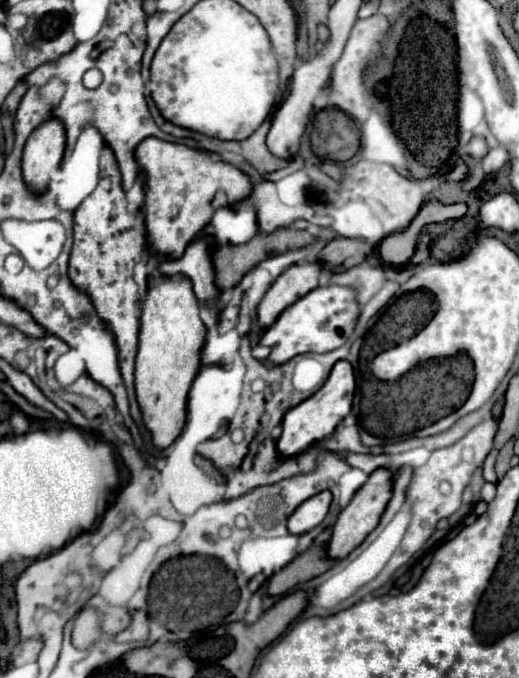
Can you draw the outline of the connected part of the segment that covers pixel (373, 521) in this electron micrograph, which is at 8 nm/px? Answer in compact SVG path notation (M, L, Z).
M380 467L378 471L372 471L368 481L354 493L352 501L340 511L338 521L334 525L334 533L332 533L332 539L328 543L328 555L330 557L344 559L352 549L356 549L368 537L370 531L374 531L374 527L378 525L378 521L386 509L386 503L392 497L392 479L394 479L394 473L386 467Z

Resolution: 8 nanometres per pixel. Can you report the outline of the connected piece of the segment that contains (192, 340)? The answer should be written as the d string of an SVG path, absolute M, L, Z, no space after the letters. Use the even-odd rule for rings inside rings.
M158 277L148 289L140 317L140 349L136 357L136 397L144 423L158 449L166 449L186 423L186 399L206 341L206 327L198 315L198 299L186 277Z

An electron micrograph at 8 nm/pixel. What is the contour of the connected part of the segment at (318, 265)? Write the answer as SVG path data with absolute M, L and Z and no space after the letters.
M312 261L312 263L288 267L272 283L272 287L266 291L266 295L258 303L258 309L256 309L258 325L264 329L270 327L286 307L296 303L308 291L316 289L322 269L324 269L322 261Z

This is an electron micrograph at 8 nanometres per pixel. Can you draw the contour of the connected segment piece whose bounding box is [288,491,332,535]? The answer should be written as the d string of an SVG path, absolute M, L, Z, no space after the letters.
M322 491L310 499L306 499L306 503L302 503L294 515L290 515L288 519L288 531L294 535L302 535L308 533L310 529L318 527L324 517L328 515L332 503L332 493L330 491Z

